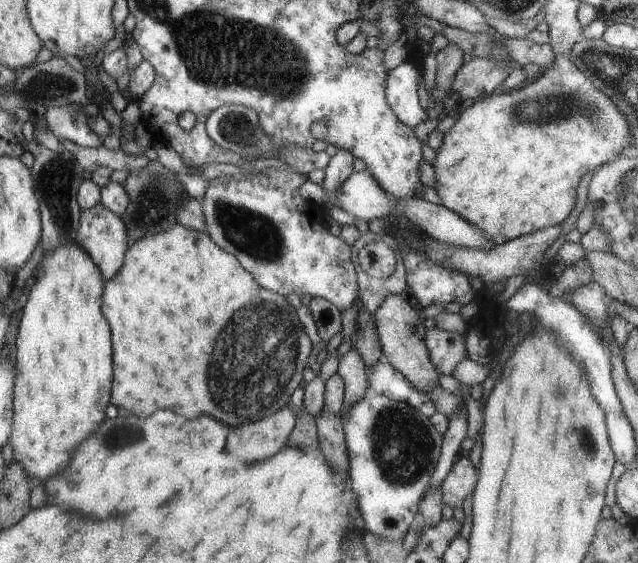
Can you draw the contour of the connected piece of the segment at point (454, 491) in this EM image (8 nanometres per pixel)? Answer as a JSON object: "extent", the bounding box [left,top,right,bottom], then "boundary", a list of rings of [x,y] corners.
{"extent":[441,458,478,508],"boundary":[[[456,458],[453,468],[449,470],[447,478],[441,484],[443,492],[443,504],[457,508],[465,502],[465,498],[474,491],[478,480],[478,469],[473,462],[466,458]]]}

